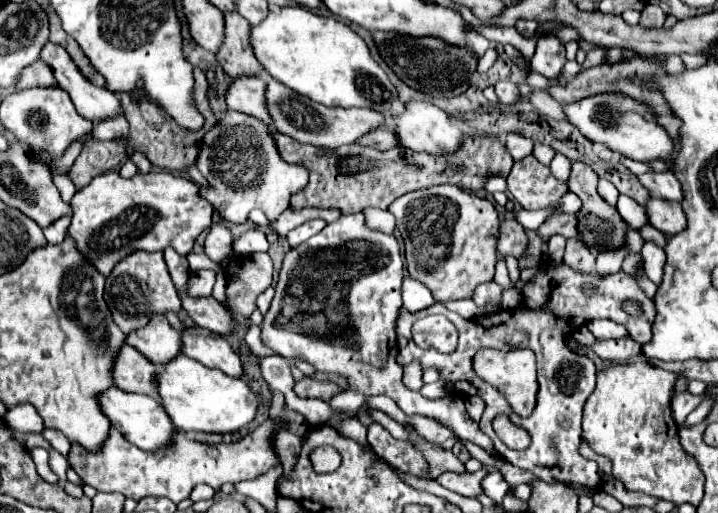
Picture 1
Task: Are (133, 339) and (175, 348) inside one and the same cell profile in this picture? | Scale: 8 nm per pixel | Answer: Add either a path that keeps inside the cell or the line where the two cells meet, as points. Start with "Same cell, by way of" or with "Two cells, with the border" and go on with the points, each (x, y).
Same cell, by way of (155, 348)

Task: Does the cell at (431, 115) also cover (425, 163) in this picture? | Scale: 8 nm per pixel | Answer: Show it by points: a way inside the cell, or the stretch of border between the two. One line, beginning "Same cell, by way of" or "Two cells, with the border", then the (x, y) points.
Two cells, with the border (410, 149), (415, 152), (428, 152), (434, 155), (452, 155), (460, 147), (464, 135)

